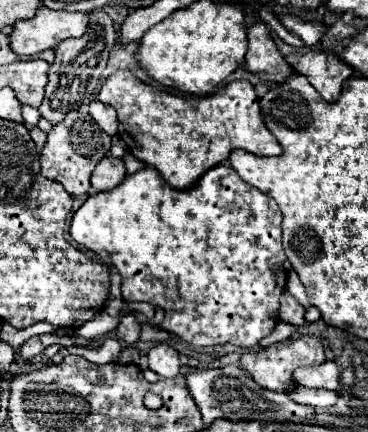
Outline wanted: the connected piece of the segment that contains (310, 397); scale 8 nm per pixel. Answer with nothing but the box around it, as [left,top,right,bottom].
[288,387,340,407]

